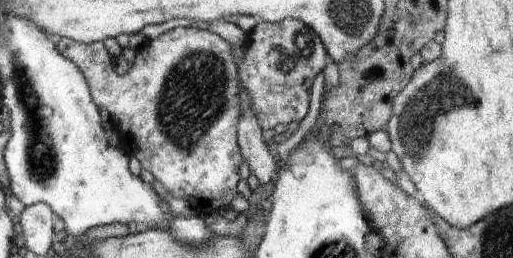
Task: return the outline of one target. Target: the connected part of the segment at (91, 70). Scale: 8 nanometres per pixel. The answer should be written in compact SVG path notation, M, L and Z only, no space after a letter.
M177 27L168 32L165 32L155 39L147 39L145 45L135 52L135 60L131 63L130 69L125 75L118 75L116 72L115 64L116 59L113 58L102 42L94 42L92 45L84 45L84 43L76 43L72 39L66 37L58 37L58 35L52 35L54 47L58 49L60 55L64 55L66 59L70 59L84 75L86 83L88 83L88 89L90 89L90 95L94 99L94 103L102 109L106 109L110 113L111 121L115 131L120 134L120 150L124 152L129 158L136 157L140 161L141 169L150 171L153 177L158 179L162 183L162 187L172 195L172 197L178 197L178 199L184 199L190 207L197 212L206 216L207 214L218 212L223 208L230 208L230 203L238 195L238 181L240 177L238 170L240 165L244 163L240 146L238 145L238 121L240 121L240 99L238 99L238 91L240 91L239 73L237 69L237 57L232 52L232 47L227 41L224 41L220 35L210 30L202 30L196 27Z

